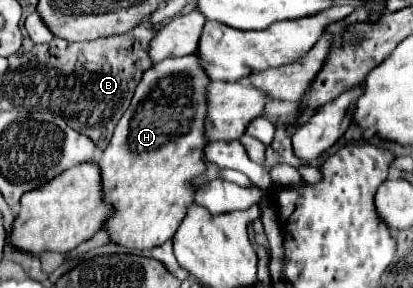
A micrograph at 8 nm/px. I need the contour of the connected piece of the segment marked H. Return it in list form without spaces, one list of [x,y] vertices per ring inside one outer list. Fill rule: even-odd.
[[[195,55],[187,57],[171,57],[151,65],[149,71],[143,73],[141,83],[135,89],[129,109],[119,119],[111,143],[103,151],[97,161],[101,169],[101,189],[103,201],[111,205],[113,213],[105,221],[105,231],[109,233],[111,243],[127,247],[131,251],[147,251],[163,245],[173,237],[181,219],[185,217],[185,209],[193,203],[193,179],[205,171],[203,163],[203,119],[205,119],[205,95],[207,95],[209,77],[199,67]]]

